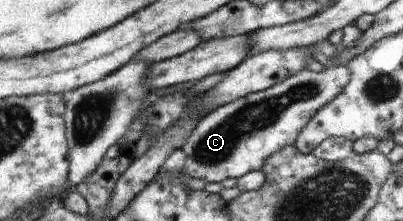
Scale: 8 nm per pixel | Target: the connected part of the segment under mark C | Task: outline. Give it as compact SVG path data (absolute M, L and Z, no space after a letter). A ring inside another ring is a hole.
M347 65L320 72L304 68L264 91L252 92L217 107L196 125L182 145L186 155L183 172L206 183L220 183L228 177L238 179L245 173L262 170L270 155L292 145L312 115L342 93L350 77Z

